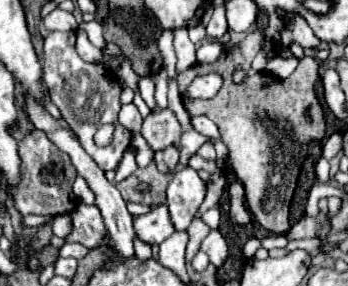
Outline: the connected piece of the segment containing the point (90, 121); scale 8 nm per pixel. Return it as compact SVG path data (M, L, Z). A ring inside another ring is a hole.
M51 32L45 38L45 46L43 46L43 78L51 92L51 102L61 110L67 124L75 130L83 150L97 162L101 170L117 168L117 164L123 158L125 148L131 142L131 134L129 130L117 124L117 114L121 108L119 104L121 84L115 78L115 74L101 64L85 62L77 54L75 32ZM101 124L117 124L113 132L113 142L109 142L103 148L93 142L93 136Z

